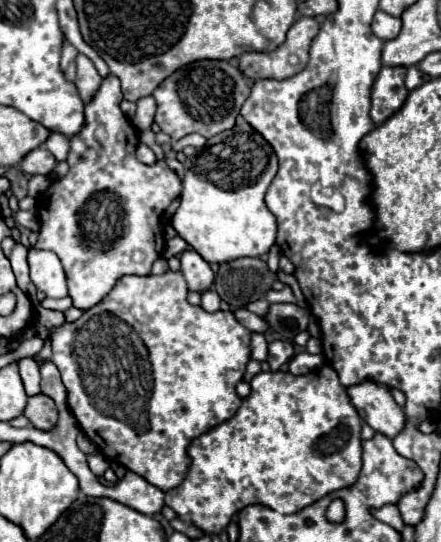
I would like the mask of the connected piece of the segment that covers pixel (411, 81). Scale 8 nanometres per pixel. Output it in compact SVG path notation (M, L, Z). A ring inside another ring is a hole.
M417 66L409 68L407 78L405 78L405 86L407 86L407 90L415 90L415 88L421 86L421 84L423 84L423 74L419 72L419 68L417 68Z

